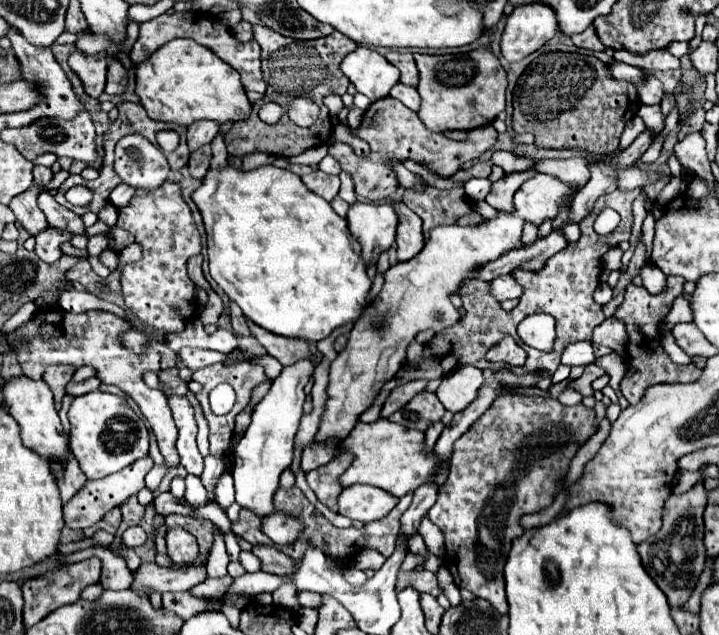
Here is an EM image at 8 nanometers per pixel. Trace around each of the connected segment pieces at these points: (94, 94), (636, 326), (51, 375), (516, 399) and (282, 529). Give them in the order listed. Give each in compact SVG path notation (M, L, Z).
M77 50L69 56L71 70L83 82L85 94L91 98L99 98L105 90L107 76L107 54L101 52L99 56L83 56Z
M669 276L669 288L665 288L659 296L651 296L643 286L629 284L625 288L625 298L623 298L621 306L615 310L615 318L625 322L627 334L629 334L629 342L627 342L629 372L625 374L625 378L621 382L621 392L629 400L629 404L637 404L643 398L643 394L647 392L647 388L657 382L695 382L701 374L701 370L693 364L689 364L689 366L675 364L669 358L669 354L661 348L661 338L657 332L657 322L669 312L673 300L683 292L683 282L685 280L681 276Z
M53 366L53 368L47 368L47 372L43 374L43 380L49 384L53 396L55 396L55 402L61 402L63 396L65 396L65 386L69 384L71 376L73 376L73 368L69 366Z
M503 394L491 408L455 442L449 476L439 490L435 506L429 510L429 520L445 536L445 564L459 588L471 590L475 596L495 604L499 612L507 612L503 566L511 548L511 540L523 534L519 516L539 512L553 504L557 486L565 478L571 460L579 448L595 434L595 410L577 406L563 406L559 400L541 396Z
M275 514L273 518L263 520L263 532L267 532L267 536L277 544L293 542L301 528L303 526L295 518L287 516L287 514Z

